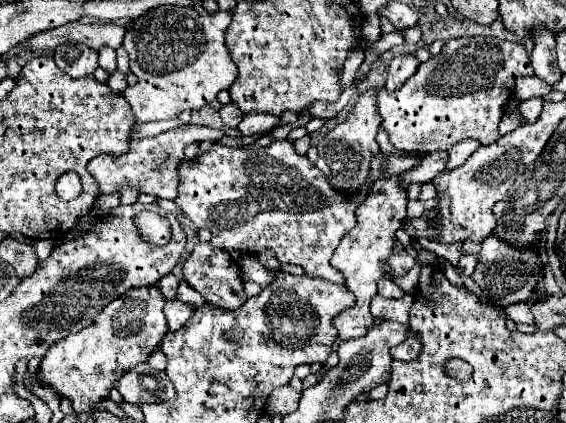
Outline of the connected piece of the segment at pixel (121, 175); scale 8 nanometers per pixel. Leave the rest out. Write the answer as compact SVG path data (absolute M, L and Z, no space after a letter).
M187 124L183 128L175 128L175 130L163 132L163 134L153 136L153 138L133 140L133 148L129 148L127 154L95 156L87 164L87 170L97 180L103 194L113 194L113 192L123 190L123 188L135 188L139 192L147 192L147 194L153 194L159 198L173 200L177 196L177 184L179 184L177 182L177 164L183 158L185 146L195 142L195 140L221 140L225 136L227 134L223 130L217 130L217 128Z

